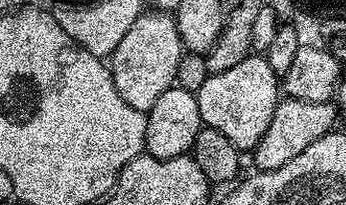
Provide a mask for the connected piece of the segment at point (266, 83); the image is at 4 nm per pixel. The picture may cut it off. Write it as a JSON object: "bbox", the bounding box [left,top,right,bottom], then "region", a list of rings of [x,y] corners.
{"bbox":[196,53,279,152],"region":[[[252,53],[227,72],[211,74],[196,90],[199,116],[208,129],[227,136],[239,152],[252,152],[263,140],[279,101],[279,75],[260,53]]]}

